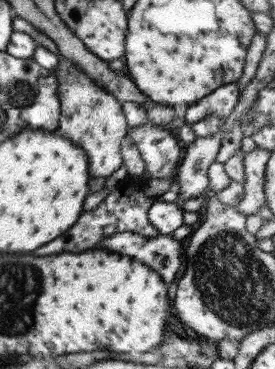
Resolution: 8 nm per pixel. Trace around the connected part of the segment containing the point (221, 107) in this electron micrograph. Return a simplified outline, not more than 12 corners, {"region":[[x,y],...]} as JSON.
{"region":[[236,82],[179,113],[189,125],[208,114],[224,120],[237,104]]}

